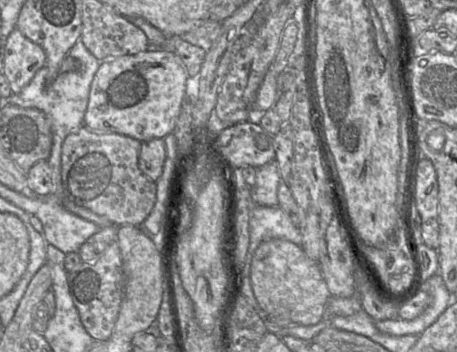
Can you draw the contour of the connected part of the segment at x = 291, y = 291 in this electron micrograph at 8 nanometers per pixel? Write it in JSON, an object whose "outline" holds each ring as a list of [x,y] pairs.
{"outline":[[[283,239],[262,242],[252,257],[250,281],[260,307],[270,316],[305,326],[323,319],[330,293],[319,263],[310,259],[301,246]]]}

